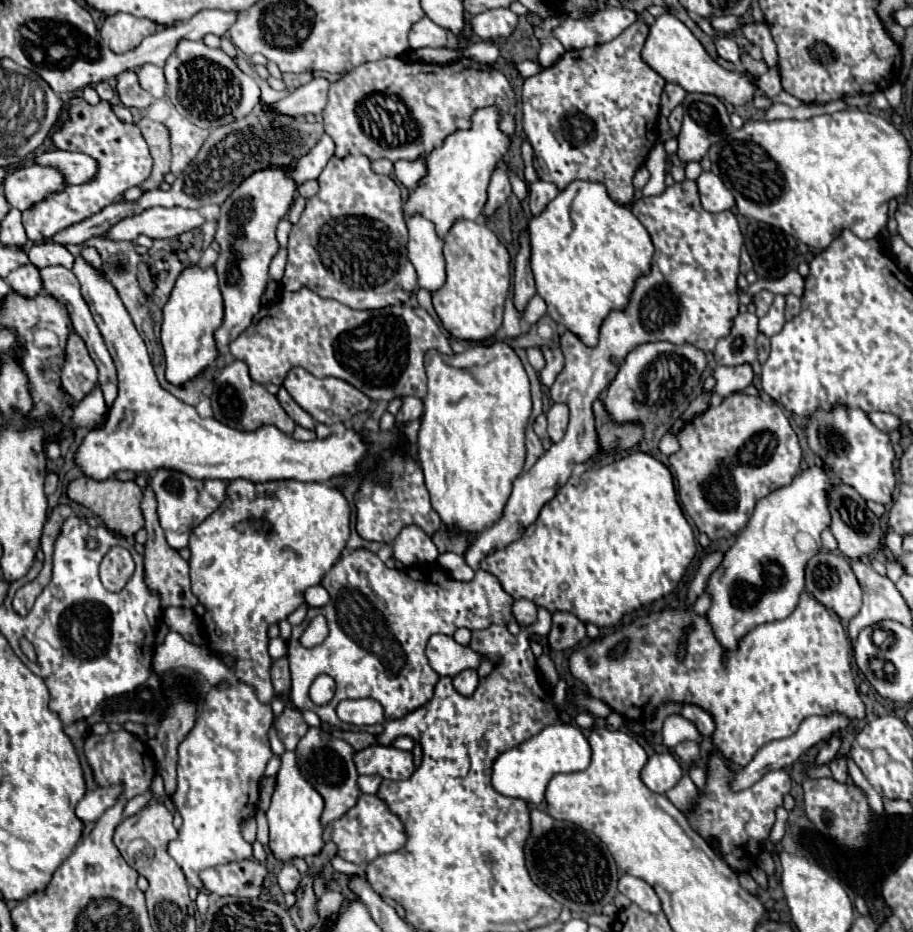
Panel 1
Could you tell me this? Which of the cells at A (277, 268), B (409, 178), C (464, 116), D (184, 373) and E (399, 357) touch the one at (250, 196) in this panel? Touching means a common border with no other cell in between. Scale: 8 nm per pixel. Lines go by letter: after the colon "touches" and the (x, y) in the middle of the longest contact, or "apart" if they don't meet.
A: touches (269, 263)
B: apart
C: touches (332, 141)
D: touches (223, 309)
E: touches (240, 332)

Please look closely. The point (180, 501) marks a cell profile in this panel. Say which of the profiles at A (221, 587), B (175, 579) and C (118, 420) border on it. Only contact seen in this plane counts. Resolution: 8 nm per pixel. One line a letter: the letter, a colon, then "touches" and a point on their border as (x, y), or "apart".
A: touches (208, 516)
B: touches (159, 521)
C: touches (188, 475)

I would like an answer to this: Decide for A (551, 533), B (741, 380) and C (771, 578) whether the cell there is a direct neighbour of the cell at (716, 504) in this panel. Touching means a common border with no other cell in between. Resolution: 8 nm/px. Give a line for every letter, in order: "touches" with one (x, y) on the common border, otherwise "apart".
A: touches (677, 493)
B: touches (730, 395)
C: touches (764, 497)

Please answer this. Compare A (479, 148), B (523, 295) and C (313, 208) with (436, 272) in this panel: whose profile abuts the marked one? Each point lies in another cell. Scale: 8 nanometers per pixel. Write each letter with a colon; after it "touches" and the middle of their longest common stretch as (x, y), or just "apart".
A: touches (430, 221)
B: apart
C: touches (407, 253)

